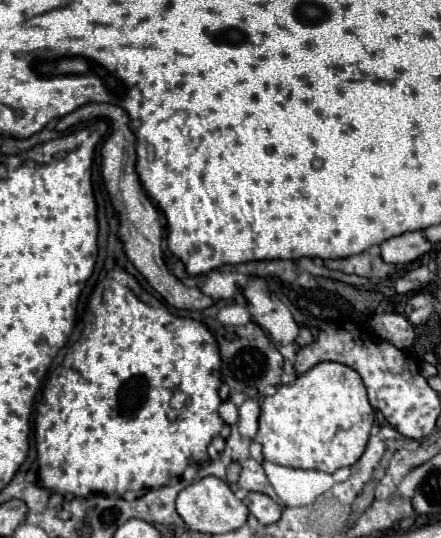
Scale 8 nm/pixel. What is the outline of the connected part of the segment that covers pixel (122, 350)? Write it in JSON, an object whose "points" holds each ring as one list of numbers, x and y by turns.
{"points":[[119,268,111,270,109,276,105,276,105,280,101,280,97,284,97,288,93,290,93,294,89,298,87,308,95,318,93,320,95,328,93,328,89,340,77,340,73,346,69,346,69,350,63,358,63,364,61,364,63,370,57,370,57,374,49,376,47,386,43,390,43,400,37,408,35,448,37,448,37,462,39,462,39,486,49,490,49,492,57,492,63,496,73,494,77,498,91,498,95,494,103,494,103,496,119,494,119,496,123,496,127,490,137,492,141,488,167,486,173,478,181,476,189,464,207,462,209,460,207,446,215,436,219,436,219,432,223,428,223,420,217,414,217,408,221,404,221,398,219,398,221,356,219,356,217,342,215,342,213,334,207,330,207,326,203,322,193,320,193,318,179,320,177,316,173,316,165,308,165,304,161,304,157,298,145,294,133,276,129,276,125,270,119,270]]}

